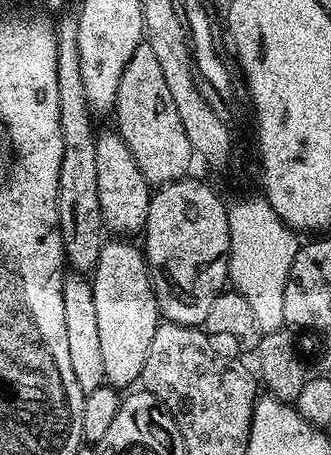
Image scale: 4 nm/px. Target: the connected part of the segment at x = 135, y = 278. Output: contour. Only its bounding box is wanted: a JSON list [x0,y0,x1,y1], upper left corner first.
[91,240,159,391]

